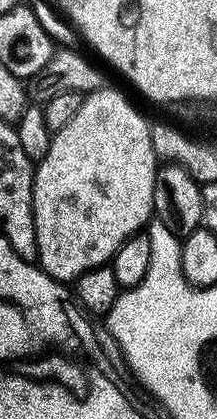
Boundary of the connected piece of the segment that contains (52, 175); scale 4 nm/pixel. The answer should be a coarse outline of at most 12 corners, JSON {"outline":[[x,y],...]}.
{"outline":[[90,94],[35,170],[40,269],[74,283],[155,217],[151,125]]}

